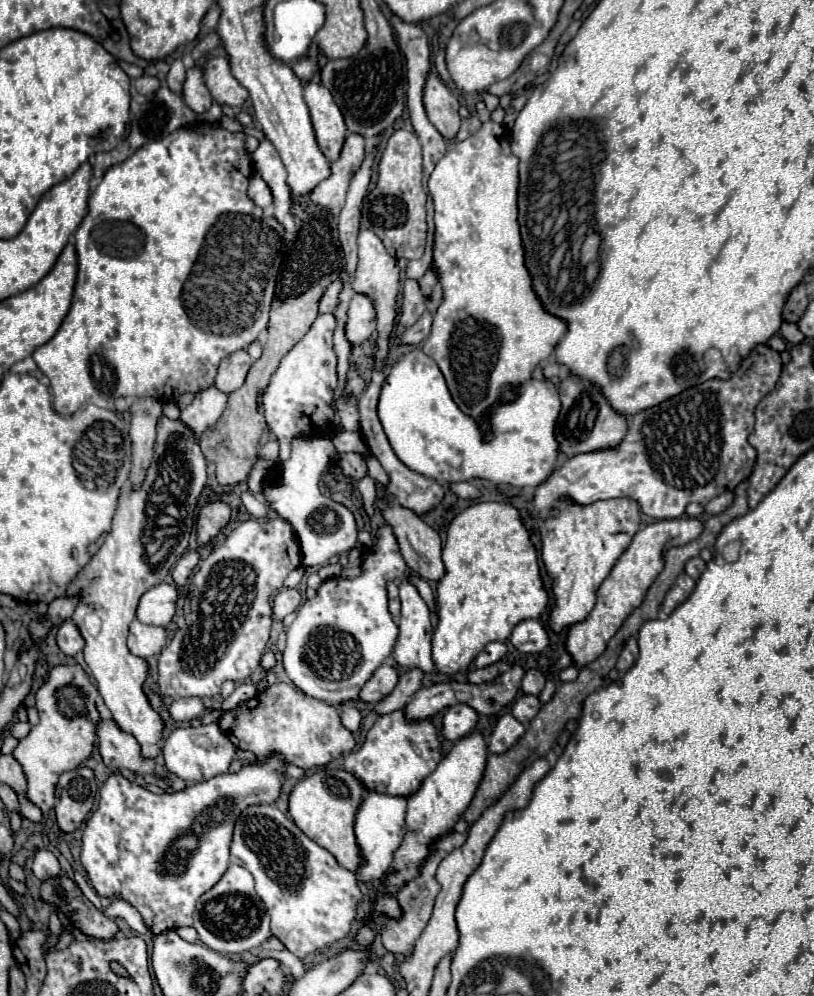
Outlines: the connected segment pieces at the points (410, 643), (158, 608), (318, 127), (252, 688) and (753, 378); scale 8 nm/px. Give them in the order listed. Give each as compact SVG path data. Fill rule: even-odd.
M404 576L400 582L400 600L402 600L402 616L398 622L400 634L394 646L394 660L398 666L408 668L418 666L428 674L436 674L436 666L430 654L430 638L432 638L430 610L408 576Z
M158 584L150 588L138 604L138 614L136 618L142 620L144 624L152 626L168 626L176 612L176 602L178 602L178 592L176 586L172 584Z
M308 84L304 88L304 100L310 108L318 146L322 154L334 162L340 156L348 132L344 116L336 106L332 94L322 84Z
M256 682L242 684L242 686L238 686L238 688L234 690L234 694L232 694L232 696L228 696L228 698L222 702L222 710L232 710L232 708L234 708L234 706L238 706L240 702L246 702L246 700L254 698L258 692L260 692L260 688L258 688L258 684L256 684Z
M760 344L742 362L740 370L728 380L712 378L702 386L692 386L678 396L664 400L658 406L642 410L630 416L630 428L624 440L614 448L602 448L594 452L584 452L568 458L560 470L556 470L544 484L536 488L534 510L548 510L560 496L574 498L578 504L590 504L598 498L618 498L630 496L638 502L640 510L652 518L680 518L690 502L708 504L712 498L726 490L734 490L744 482L756 462L756 450L748 444L748 434L754 430L754 408L756 404L776 386L780 378L782 362L780 354L766 344ZM712 434L720 434L720 442L712 442Z

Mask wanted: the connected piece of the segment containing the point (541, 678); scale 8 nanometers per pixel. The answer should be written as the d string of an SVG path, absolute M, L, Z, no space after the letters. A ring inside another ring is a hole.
M530 668L530 670L526 670L524 680L522 680L522 690L524 690L526 694L534 694L534 696L538 696L538 694L542 692L544 684L546 684L546 676L544 676L538 668Z

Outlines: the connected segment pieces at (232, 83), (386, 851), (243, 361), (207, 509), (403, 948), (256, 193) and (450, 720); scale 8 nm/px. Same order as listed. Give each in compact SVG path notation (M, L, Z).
M210 58L206 62L206 86L212 98L218 104L228 106L242 106L248 98L248 90L232 76L228 58Z
M368 792L364 796L362 806L356 814L356 828L354 828L356 838L358 838L358 846L362 850L362 858L366 860L366 864L360 866L356 872L360 882L366 882L366 880L374 882L386 874L386 870L392 862L392 854L400 846L402 836L406 832L404 816L406 816L406 798L378 794L378 792Z
M240 350L238 354L230 354L230 358L224 358L220 362L218 376L216 376L216 388L224 394L232 394L244 384L250 366L252 366L252 358L248 356L248 352Z
M222 500L206 502L198 512L198 542L208 544L230 524L230 506Z
M454 830L448 832L448 834L444 834L444 836L432 846L432 852L430 852L428 860L424 862L424 868L422 868L420 876L418 876L416 880L408 882L408 884L398 892L398 900L400 900L400 906L402 906L402 910L404 910L402 920L396 922L396 920L390 920L390 918L378 918L378 924L382 926L382 932L380 932L382 944L384 944L384 948L386 948L388 952L392 952L392 954L402 954L402 956L410 956L410 954L412 954L414 942L420 938L422 930L426 928L426 924L428 924L428 920L430 920L430 916L432 916L434 898L436 898L436 894L438 894L438 890L440 890L440 884L436 882L436 868L438 868L438 864L440 864L452 850L460 848L460 846L464 844L464 840L466 840L466 836L464 836L464 834L458 834L458 832L454 832Z
M254 176L252 180L250 180L250 188L248 188L248 194L250 194L250 198L258 204L258 206L262 206L262 208L268 208L270 204L272 204L272 192L270 192L270 188L268 188L268 184L264 182L264 178L262 176Z
M466 704L450 706L444 714L442 734L448 740L460 740L474 730L476 722L478 722L478 712L472 706L466 706Z

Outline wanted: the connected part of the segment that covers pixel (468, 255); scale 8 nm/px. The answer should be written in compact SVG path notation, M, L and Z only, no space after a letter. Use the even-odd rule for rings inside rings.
M490 120L474 136L456 142L436 164L428 188L436 210L434 268L444 288L444 302L434 314L432 334L424 342L422 352L438 364L458 408L486 426L484 440L488 442L492 440L488 412L498 402L506 404L518 398L520 384L532 378L534 368L554 352L554 346L566 334L566 322L548 314L532 288L518 226L518 158L510 152L504 126Z

